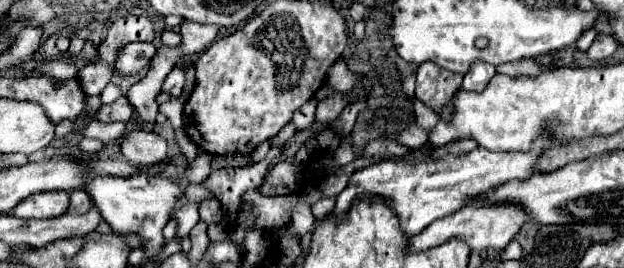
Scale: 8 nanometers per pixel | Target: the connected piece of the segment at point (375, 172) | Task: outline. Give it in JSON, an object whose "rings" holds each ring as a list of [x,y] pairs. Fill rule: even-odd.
{"rings":[[[545,132],[539,140],[535,140],[533,148],[525,154],[521,152],[505,152],[505,154],[493,154],[491,150],[477,146],[475,150],[471,150],[469,154],[463,156],[443,156],[439,160],[417,160],[417,156],[405,156],[401,160],[381,160],[371,164],[369,168],[363,168],[359,172],[355,172],[349,178],[347,188],[337,196],[335,202],[335,216],[343,218],[343,214],[349,212],[353,200],[357,196],[367,196],[367,198],[383,198],[391,204],[391,208],[395,210],[401,230],[405,236],[415,236],[419,234],[423,228],[427,228],[433,220],[449,216],[451,212],[467,206],[473,198],[479,198],[483,192],[487,192],[489,188],[495,188],[499,184],[505,184],[507,180],[515,180],[515,178],[527,178],[531,176],[535,170],[535,160],[539,158],[539,152],[543,152],[543,148],[551,146],[549,134]]]}

